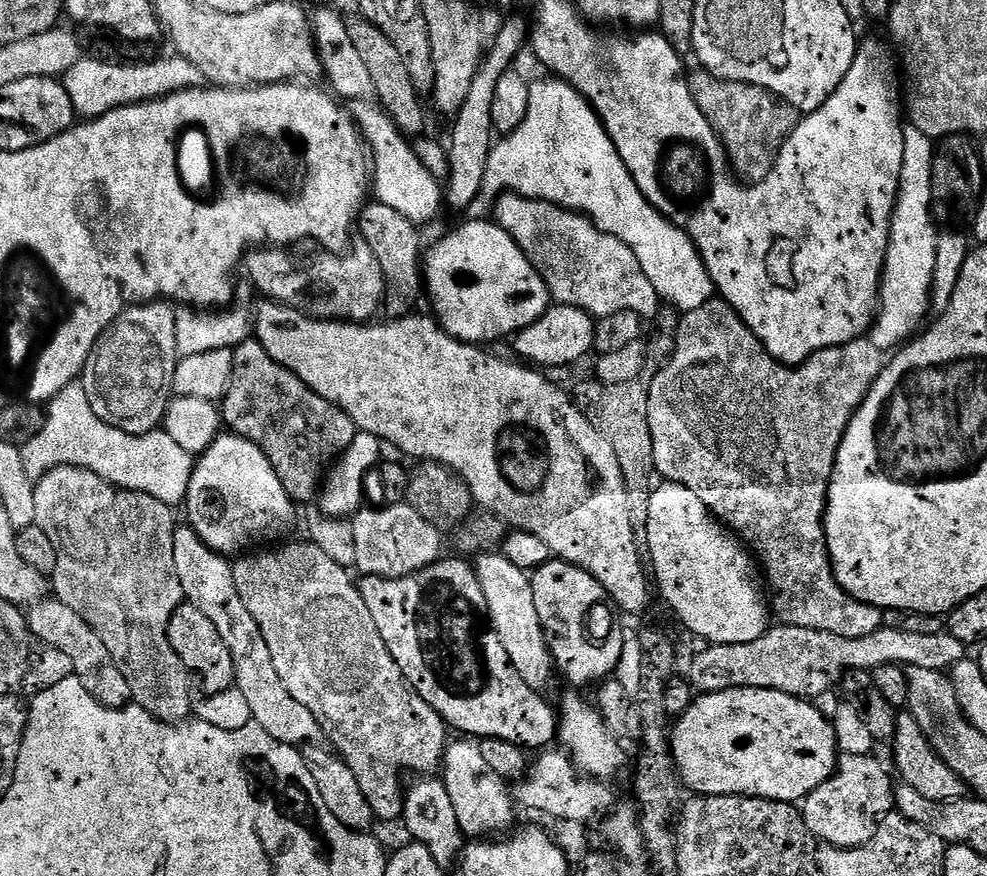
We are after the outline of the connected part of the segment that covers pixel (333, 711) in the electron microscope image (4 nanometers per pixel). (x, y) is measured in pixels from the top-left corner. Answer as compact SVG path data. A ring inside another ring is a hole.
M305 542L305 544L292 544L289 548L280 548L277 552L264 552L261 556L248 556L245 560L235 561L232 564L232 573L234 574L234 586L238 590L241 602L246 606L246 610L250 610L254 622L258 622L258 626L262 630L262 638L266 638L266 646L270 646L270 658L274 658L274 670L278 670L278 678L282 678L282 686L286 686L286 690L290 690L292 697L298 702L302 702L302 706L306 706L306 710L310 710L310 714L314 714L314 718L320 723L321 733L325 737L328 735L336 743L335 751L349 766L352 768L355 764L366 766L367 783L364 784L364 792L372 807L373 817L377 821L399 821L404 811L404 796L402 788L400 792L400 780L396 776L402 775L404 768L409 768L412 772L420 772L416 774L432 774L435 773L432 772L435 768L437 771L441 767L442 753L446 748L446 739L444 740L446 725L440 715L421 698L415 688L409 685L402 670L397 666L396 659L386 646L386 642L366 606L364 595L360 593L357 581L355 579L352 581L348 577L349 569L332 561L316 544Z

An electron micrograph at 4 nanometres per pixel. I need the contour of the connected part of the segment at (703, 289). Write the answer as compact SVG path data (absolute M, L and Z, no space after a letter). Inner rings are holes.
M548 78L552 80L532 80L529 83L530 90L530 106L526 110L526 118L522 122L522 126L518 126L513 132L507 133L503 138L497 139L492 146L492 153L486 162L486 178L484 179L484 192L492 195L492 198L499 197L501 194L519 194L527 196L529 200L543 200L550 204L558 204L561 208L575 210L588 217L596 227L604 232L609 232L612 236L617 236L623 244L631 248L634 255L638 258L638 262L642 266L642 270L646 274L646 278L650 278L650 282L654 286L654 290L660 295L661 301L673 304L676 308L681 308L681 313L687 314L698 310L702 305L707 304L714 296L714 285L712 276L708 273L708 267L704 264L704 257L700 255L697 247L692 242L691 236L687 232L681 230L671 219L665 218L660 214L652 214L652 217L645 222L641 228L632 228L632 192L634 196L634 185L631 176L625 171L624 159L620 156L620 152L614 146L611 137L608 136L604 124L600 121L592 105L575 92L568 84L559 78Z

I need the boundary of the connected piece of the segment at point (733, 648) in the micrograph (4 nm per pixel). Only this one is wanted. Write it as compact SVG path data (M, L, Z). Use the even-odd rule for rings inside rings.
M772 626L754 642L705 647L705 652L698 653L692 664L690 680L701 693L731 688L776 688L792 696L815 698L833 687L840 672L851 668L871 670L883 664L899 664L921 672L944 672L966 656L966 645L947 630L922 634L918 630L899 632L896 628L884 628L870 635L861 634L857 640L850 640L822 630Z

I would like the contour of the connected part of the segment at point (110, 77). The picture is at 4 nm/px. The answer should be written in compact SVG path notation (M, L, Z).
M179 54L173 57L166 60L157 58L148 64L137 65L126 65L100 58L90 61L89 64L81 63L66 77L66 87L77 115L84 118L99 118L126 105L160 99L177 92L203 89L207 85L205 75L198 66L194 66Z

